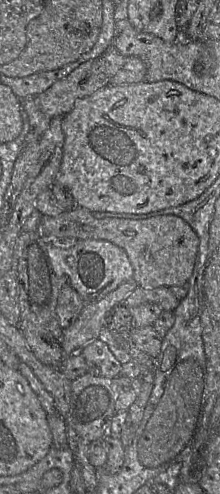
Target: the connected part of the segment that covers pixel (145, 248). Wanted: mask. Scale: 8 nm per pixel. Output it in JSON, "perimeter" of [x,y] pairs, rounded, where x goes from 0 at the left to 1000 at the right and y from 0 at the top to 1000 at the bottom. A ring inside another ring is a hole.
{"perimeter":[[[336,419],[255,439],[191,439],[168,474],[209,494],[236,492],[241,484],[341,482],[355,488],[395,484],[477,486],[541,498],[577,512],[609,547],[609,569],[645,583],[773,583],[855,575],[882,549],[905,504],[905,480],[886,468],[841,445],[795,435],[741,435],[645,445],[441,441],[427,431],[386,421]]]}

